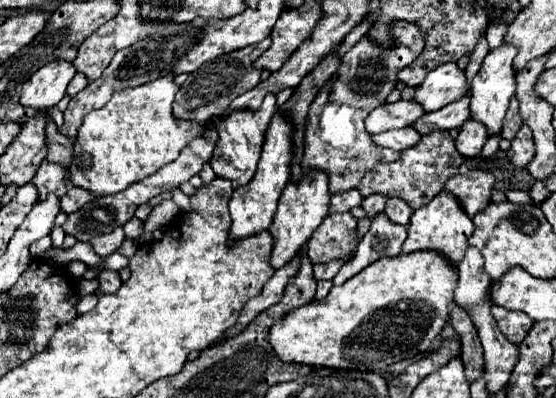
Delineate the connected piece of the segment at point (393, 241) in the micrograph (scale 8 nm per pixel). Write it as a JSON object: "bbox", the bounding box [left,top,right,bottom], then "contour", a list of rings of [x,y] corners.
{"bbox":[332,214,408,286],"contour":[[[378,214],[370,222],[372,222],[372,226],[370,226],[368,234],[360,240],[356,254],[334,276],[332,282],[336,286],[344,284],[348,278],[358,274],[360,270],[364,270],[372,262],[376,262],[384,256],[398,256],[402,252],[402,244],[404,244],[406,234],[408,234],[406,226],[390,224],[390,220],[384,218],[384,214]]]}

